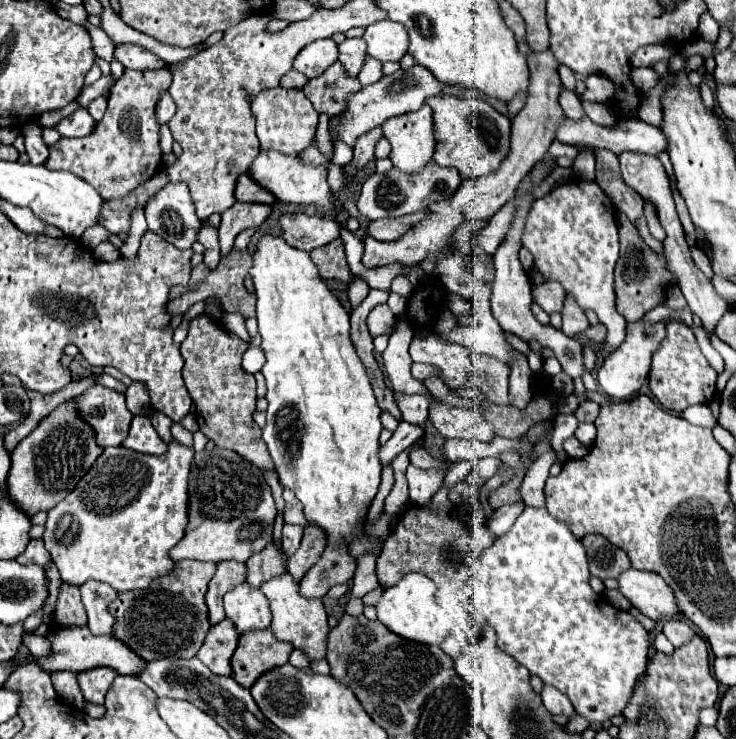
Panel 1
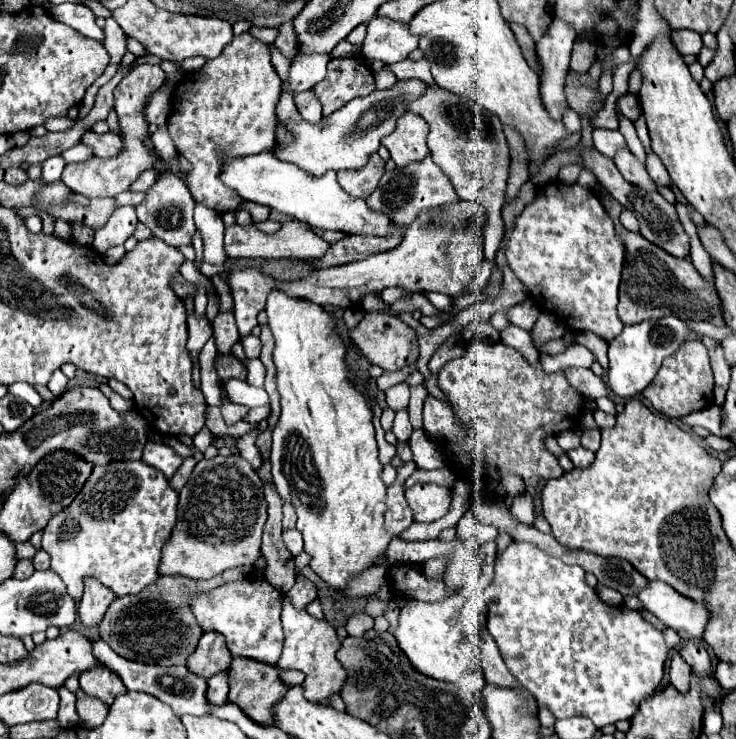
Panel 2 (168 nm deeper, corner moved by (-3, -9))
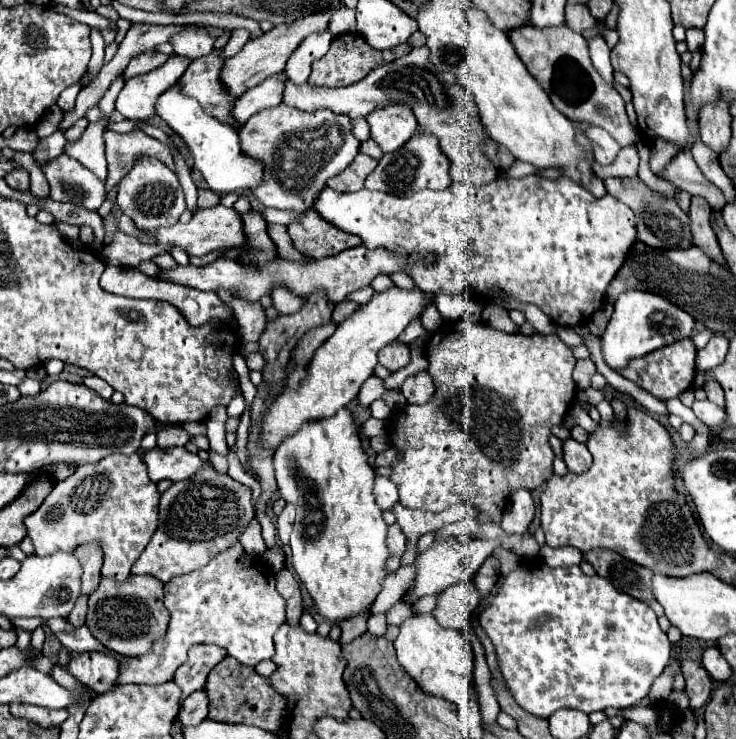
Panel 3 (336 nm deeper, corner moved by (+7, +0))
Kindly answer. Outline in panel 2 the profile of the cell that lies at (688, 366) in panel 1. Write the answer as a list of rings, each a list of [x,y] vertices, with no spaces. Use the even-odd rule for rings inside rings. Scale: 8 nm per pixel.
[[[685,340],[683,348],[679,348],[679,352],[671,354],[667,360],[663,360],[655,380],[643,390],[643,396],[663,416],[681,418],[691,412],[707,408],[713,402],[713,386],[715,386],[715,382],[711,376],[707,346],[701,340]]]

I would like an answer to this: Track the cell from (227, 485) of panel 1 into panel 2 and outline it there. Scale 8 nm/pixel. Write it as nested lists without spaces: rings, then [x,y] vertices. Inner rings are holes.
[[[239,454],[201,460],[179,494],[177,524],[163,548],[159,574],[181,574],[207,580],[235,566],[255,564],[261,558],[261,532],[267,522],[263,482]]]

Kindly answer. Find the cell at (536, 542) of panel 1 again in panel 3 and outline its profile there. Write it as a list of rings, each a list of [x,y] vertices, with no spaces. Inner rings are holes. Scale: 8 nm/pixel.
[[[541,559],[521,563],[505,577],[491,605],[481,611],[479,625],[495,645],[499,669],[517,705],[545,719],[559,709],[555,705],[587,705],[575,707],[583,713],[607,707],[635,707],[649,695],[653,681],[665,669],[671,653],[671,643],[659,629],[657,615],[647,603],[619,593],[599,575],[585,575],[577,565],[553,569]]]

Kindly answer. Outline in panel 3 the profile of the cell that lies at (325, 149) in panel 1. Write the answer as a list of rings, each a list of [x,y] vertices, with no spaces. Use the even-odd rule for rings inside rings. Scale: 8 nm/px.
[[[325,29],[319,33],[311,33],[309,37],[305,37],[299,43],[299,47],[287,59],[287,67],[285,67],[285,73],[289,75],[289,79],[293,83],[305,83],[307,81],[307,77],[311,73],[311,63],[329,51],[331,39],[333,39],[331,31]]]

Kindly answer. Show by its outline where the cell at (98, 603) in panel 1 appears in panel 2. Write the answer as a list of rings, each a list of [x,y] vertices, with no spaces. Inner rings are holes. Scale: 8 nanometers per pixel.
[[[85,580],[85,594],[79,602],[79,620],[87,628],[97,628],[97,624],[103,620],[105,610],[115,600],[115,594],[99,584],[99,580]]]

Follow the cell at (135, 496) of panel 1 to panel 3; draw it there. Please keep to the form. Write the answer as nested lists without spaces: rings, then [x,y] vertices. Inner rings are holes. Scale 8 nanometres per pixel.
[[[113,453],[97,463],[81,465],[69,479],[57,483],[43,505],[25,517],[27,535],[35,545],[35,553],[45,557],[59,549],[73,551],[77,545],[101,541],[105,563],[103,577],[125,581],[131,565],[139,559],[157,529],[159,491],[147,477],[147,467],[139,453]]]

